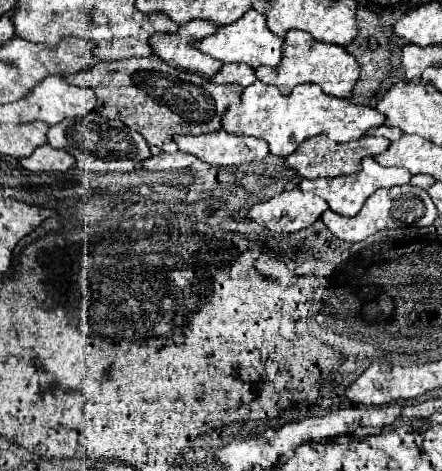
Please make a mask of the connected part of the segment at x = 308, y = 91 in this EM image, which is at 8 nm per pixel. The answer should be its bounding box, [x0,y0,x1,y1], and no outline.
[222,81,386,157]

